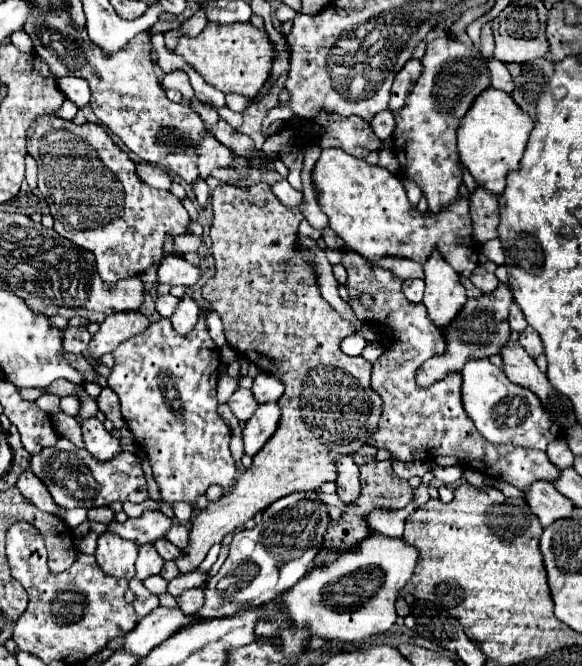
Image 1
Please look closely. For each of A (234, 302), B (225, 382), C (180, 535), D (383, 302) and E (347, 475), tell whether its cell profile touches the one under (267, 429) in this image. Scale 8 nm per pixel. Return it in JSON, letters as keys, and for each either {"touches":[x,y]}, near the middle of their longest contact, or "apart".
{"A":{"touches":[273,431]},"B":"apart","C":"apart","D":"apart","E":"apart"}

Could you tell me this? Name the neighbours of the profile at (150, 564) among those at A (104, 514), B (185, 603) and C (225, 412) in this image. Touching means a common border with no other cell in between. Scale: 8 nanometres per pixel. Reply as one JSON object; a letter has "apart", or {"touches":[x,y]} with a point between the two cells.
{"A":"apart","B":"apart","C":"apart"}

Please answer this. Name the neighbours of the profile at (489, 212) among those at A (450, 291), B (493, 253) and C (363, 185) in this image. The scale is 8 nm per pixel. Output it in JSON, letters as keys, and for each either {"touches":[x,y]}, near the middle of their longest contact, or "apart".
{"A":"apart","B":{"touches":[489,240]},"C":{"touches":[471,223]}}

